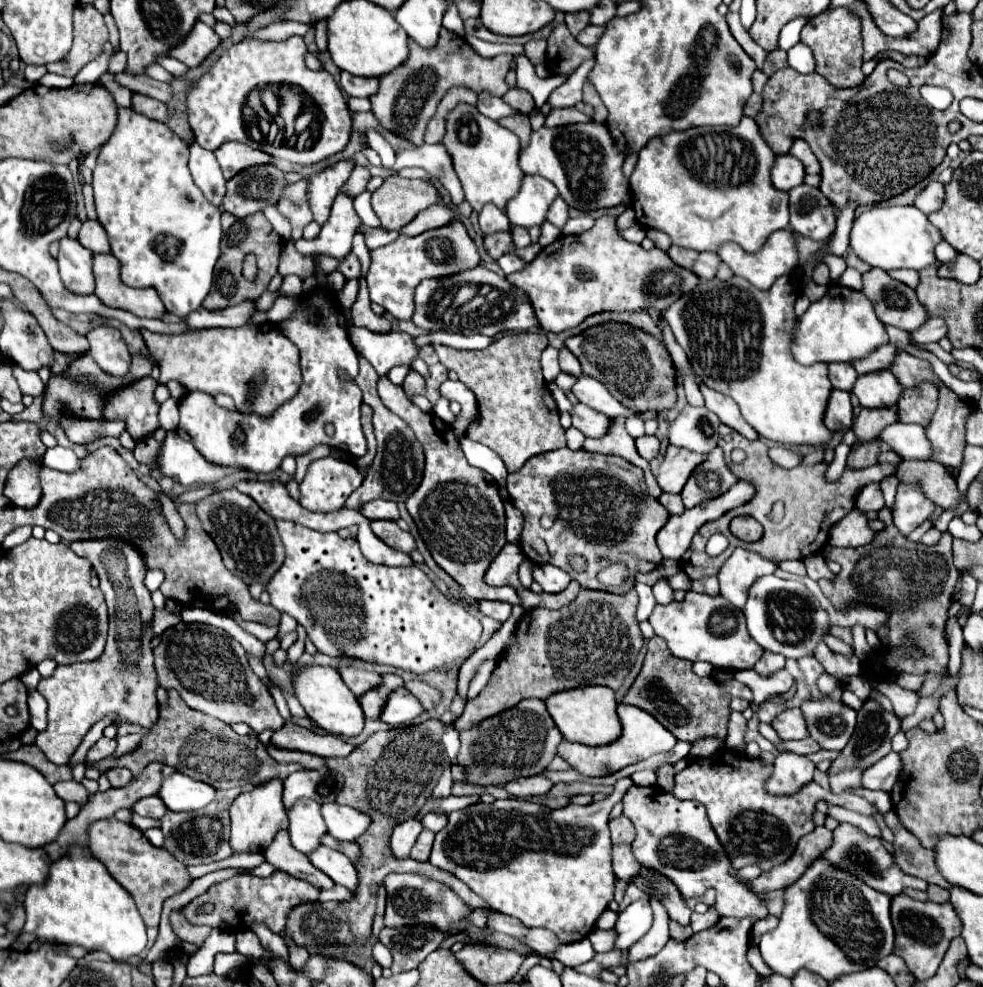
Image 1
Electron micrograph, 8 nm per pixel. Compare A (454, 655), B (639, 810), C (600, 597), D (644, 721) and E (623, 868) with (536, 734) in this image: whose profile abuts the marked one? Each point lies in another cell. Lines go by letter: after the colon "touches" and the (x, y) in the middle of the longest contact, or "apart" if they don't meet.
A: apart
B: apart
C: touches (482, 721)
D: touches (557, 746)
E: apart

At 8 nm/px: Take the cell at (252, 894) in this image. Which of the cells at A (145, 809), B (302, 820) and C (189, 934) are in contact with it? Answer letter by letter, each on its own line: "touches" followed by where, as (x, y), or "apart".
A: apart
B: apart
C: touches (192, 923)

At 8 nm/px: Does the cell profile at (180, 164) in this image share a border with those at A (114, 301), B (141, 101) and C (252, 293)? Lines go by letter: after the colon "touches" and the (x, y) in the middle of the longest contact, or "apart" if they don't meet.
A: touches (136, 287)
B: touches (146, 115)
C: touches (217, 260)

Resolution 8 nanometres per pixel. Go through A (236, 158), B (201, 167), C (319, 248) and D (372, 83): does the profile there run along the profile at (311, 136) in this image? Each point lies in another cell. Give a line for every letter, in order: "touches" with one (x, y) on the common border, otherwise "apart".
A: touches (246, 144)
B: touches (202, 146)
C: apart
D: touches (339, 86)

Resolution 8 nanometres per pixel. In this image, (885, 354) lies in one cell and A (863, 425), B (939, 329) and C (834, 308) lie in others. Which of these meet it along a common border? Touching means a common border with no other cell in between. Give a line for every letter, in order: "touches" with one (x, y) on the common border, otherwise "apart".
A: apart
B: apart
C: touches (870, 353)

